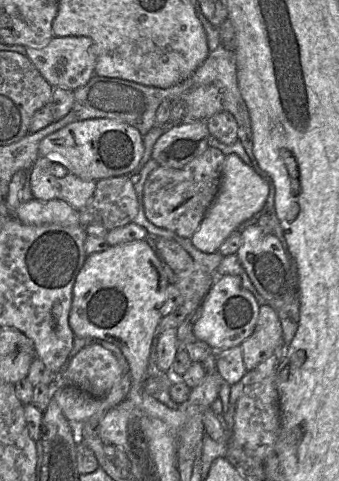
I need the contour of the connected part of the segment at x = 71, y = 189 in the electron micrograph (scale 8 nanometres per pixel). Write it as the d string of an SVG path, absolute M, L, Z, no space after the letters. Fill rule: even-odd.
M40 156L27 170L33 198L39 201L59 199L81 210L95 191L97 181L83 180L70 172L64 177L56 177L50 173L53 163L56 162Z

